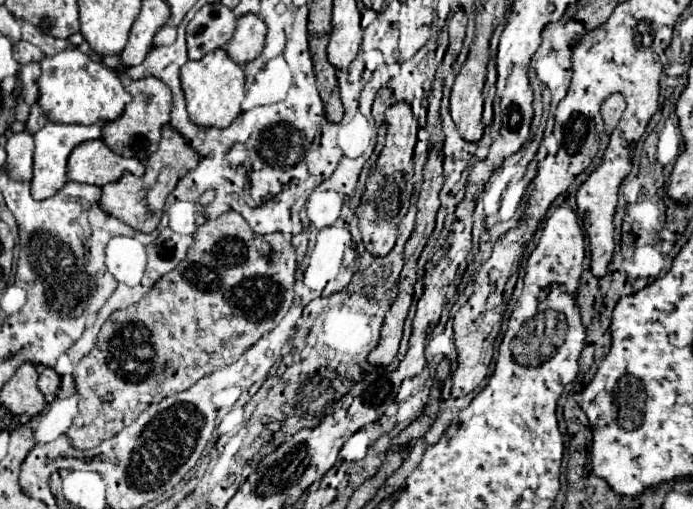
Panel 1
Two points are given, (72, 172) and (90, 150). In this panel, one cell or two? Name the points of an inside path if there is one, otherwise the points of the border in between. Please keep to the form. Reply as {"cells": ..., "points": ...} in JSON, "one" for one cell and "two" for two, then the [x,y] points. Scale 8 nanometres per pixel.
{"cells":"one","points":[[79,161]]}

